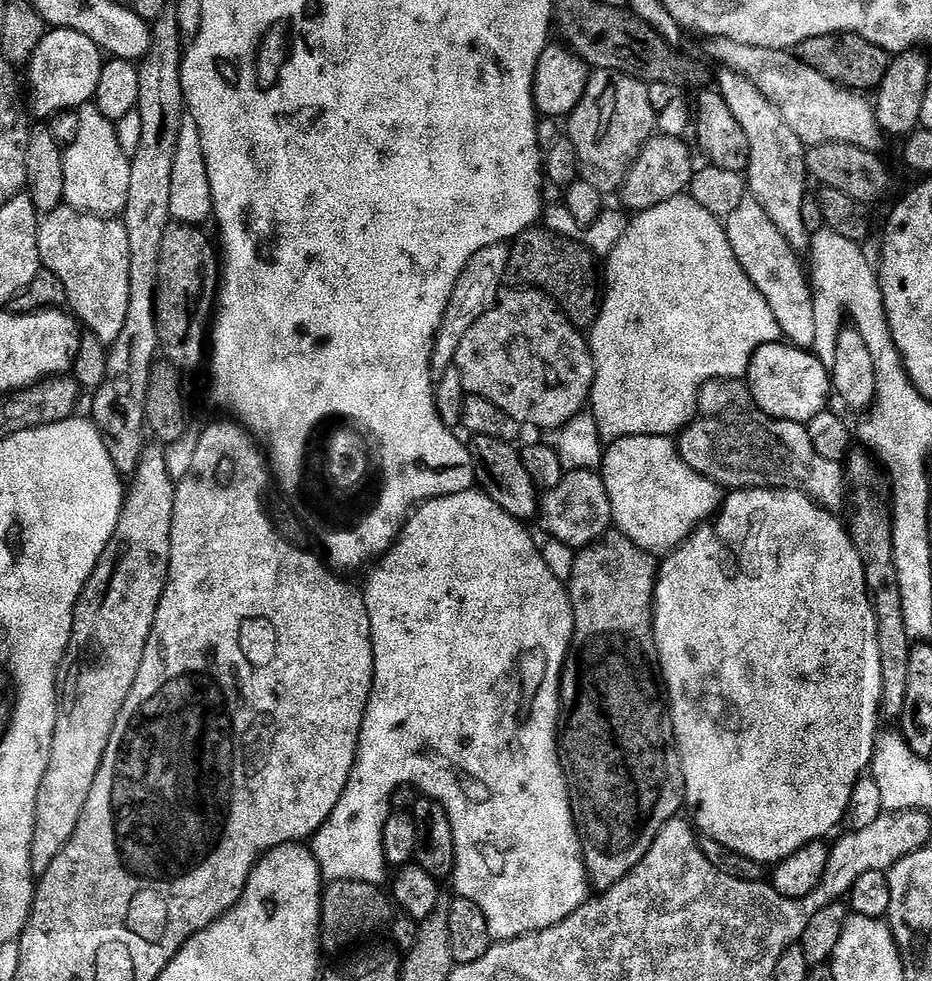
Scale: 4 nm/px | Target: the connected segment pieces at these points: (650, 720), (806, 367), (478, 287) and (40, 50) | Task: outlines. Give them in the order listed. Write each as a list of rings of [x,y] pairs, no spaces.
[[[617,534],[611,535],[609,538],[605,538],[596,545],[593,545],[583,556],[585,556],[575,565],[574,579],[570,584],[570,595],[572,598],[572,606],[576,609],[576,638],[574,641],[574,664],[576,660],[576,685],[572,688],[572,701],[570,699],[566,704],[566,719],[562,724],[562,748],[566,753],[567,763],[570,765],[570,776],[574,781],[574,792],[578,797],[580,795],[580,804],[578,800],[578,820],[582,825],[583,835],[586,837],[587,843],[590,845],[592,843],[592,849],[590,847],[586,852],[586,863],[587,863],[587,875],[590,877],[590,884],[593,889],[596,890],[609,890],[620,881],[621,878],[628,875],[632,869],[639,866],[642,862],[644,855],[651,850],[651,846],[656,838],[659,836],[659,832],[664,826],[672,819],[679,817],[682,810],[680,807],[685,807],[686,804],[686,789],[684,786],[684,762],[680,759],[680,748],[676,745],[676,731],[672,725],[672,714],[670,711],[670,700],[666,695],[666,685],[662,679],[662,673],[660,670],[660,655],[658,654],[658,646],[656,645],[656,626],[654,623],[654,601],[656,599],[656,582],[658,579],[658,560],[655,555],[651,552],[645,552],[643,548],[640,547],[639,543],[635,539],[629,538],[627,535],[621,534],[621,536],[616,536]]]
[[[788,342],[763,344],[752,355],[746,383],[752,390],[755,407],[765,416],[773,416],[775,420],[793,420],[804,424],[829,407],[829,369],[811,351]]]
[[[507,243],[495,244],[474,254],[474,258],[466,266],[466,270],[452,292],[452,300],[448,304],[444,321],[436,334],[436,349],[432,352],[433,369],[443,370],[453,367],[462,338],[466,338],[474,322],[478,322],[478,318],[486,315],[501,299],[500,287],[503,286],[504,279],[510,276],[511,263],[512,254]]]
[[[53,27],[47,33],[43,40],[36,48],[30,59],[32,66],[32,80],[30,76],[30,88],[36,91],[36,100],[34,96],[34,108],[37,113],[41,112],[44,116],[55,117],[57,114],[67,112],[69,110],[80,110],[85,107],[97,95],[99,90],[100,79],[103,76],[105,68],[106,56],[101,47],[92,40],[91,36],[87,36],[78,29],[57,28]]]

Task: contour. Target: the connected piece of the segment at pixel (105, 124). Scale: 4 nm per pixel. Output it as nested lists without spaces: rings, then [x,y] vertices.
[[[89,107],[81,111],[80,116],[82,128],[78,140],[69,143],[66,148],[68,162],[65,174],[62,174],[62,196],[81,213],[112,218],[128,207],[128,199],[132,194],[133,161],[120,145],[120,136],[116,133],[117,125],[105,117],[99,107]]]

